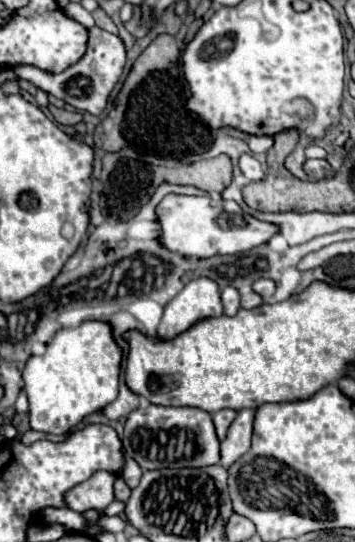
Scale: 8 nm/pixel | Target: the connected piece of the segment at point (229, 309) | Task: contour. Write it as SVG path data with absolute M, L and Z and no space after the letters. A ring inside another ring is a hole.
M225 287L221 291L221 301L225 307L225 315L235 315L239 309L239 293L233 287Z

